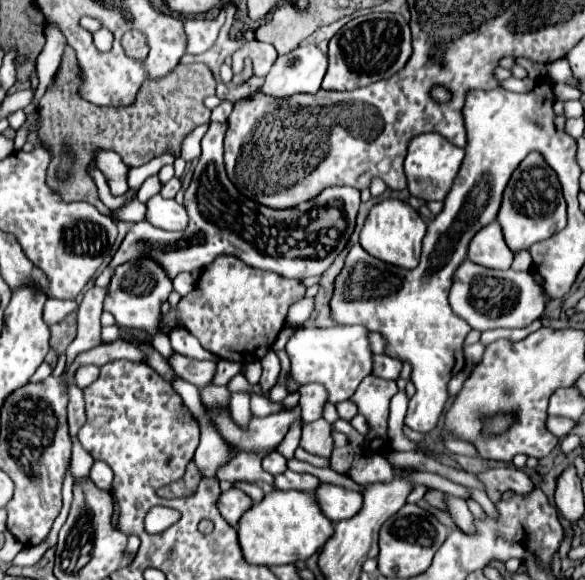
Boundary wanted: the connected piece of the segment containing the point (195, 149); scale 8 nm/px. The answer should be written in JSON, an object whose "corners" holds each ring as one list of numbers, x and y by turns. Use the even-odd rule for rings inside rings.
{"corners":[[199,126,199,128,195,128,195,130,183,140,183,144,181,144,181,158,183,158,185,162,193,162,193,160,199,158,199,154,201,154,199,142,201,142,201,138,203,138,205,132,207,132,207,126]]}

